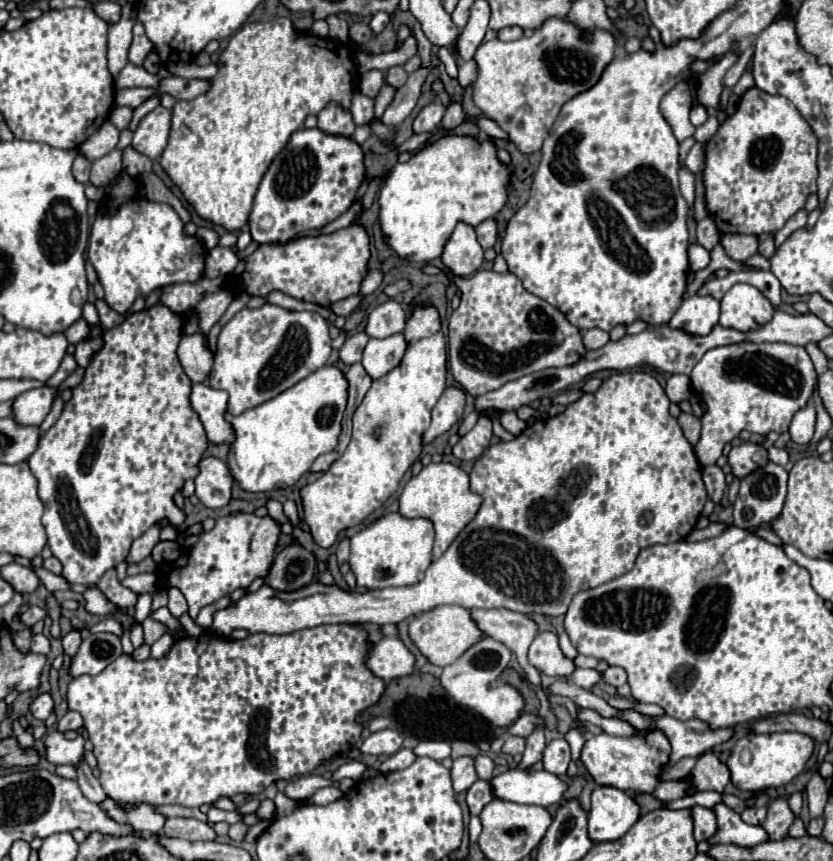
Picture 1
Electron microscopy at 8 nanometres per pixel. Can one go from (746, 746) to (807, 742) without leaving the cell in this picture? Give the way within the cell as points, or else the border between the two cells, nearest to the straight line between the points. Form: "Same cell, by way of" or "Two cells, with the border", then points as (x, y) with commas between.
Same cell, by way of (779, 750), (788, 742)

